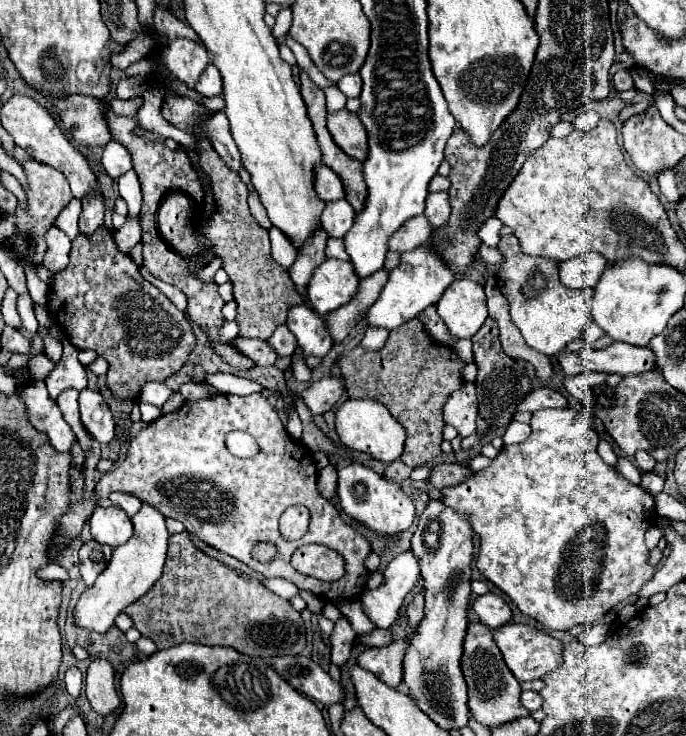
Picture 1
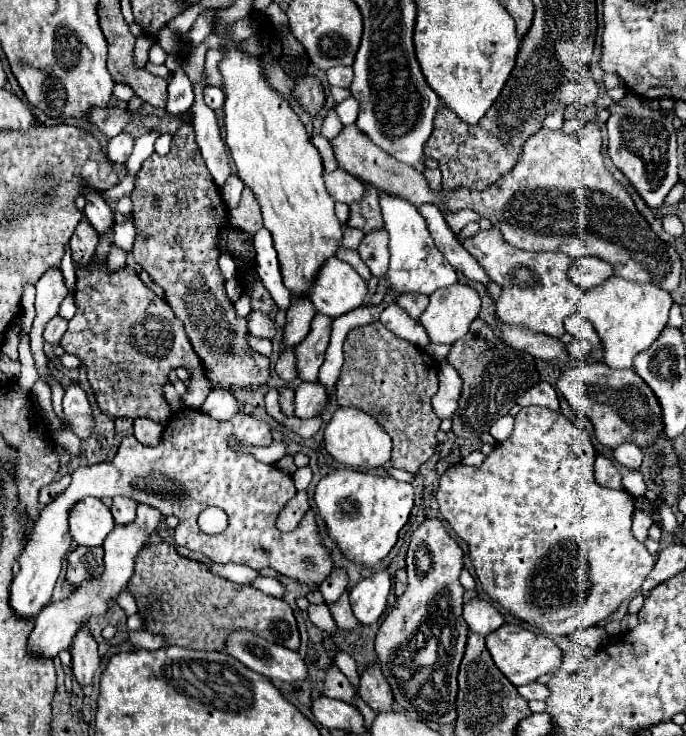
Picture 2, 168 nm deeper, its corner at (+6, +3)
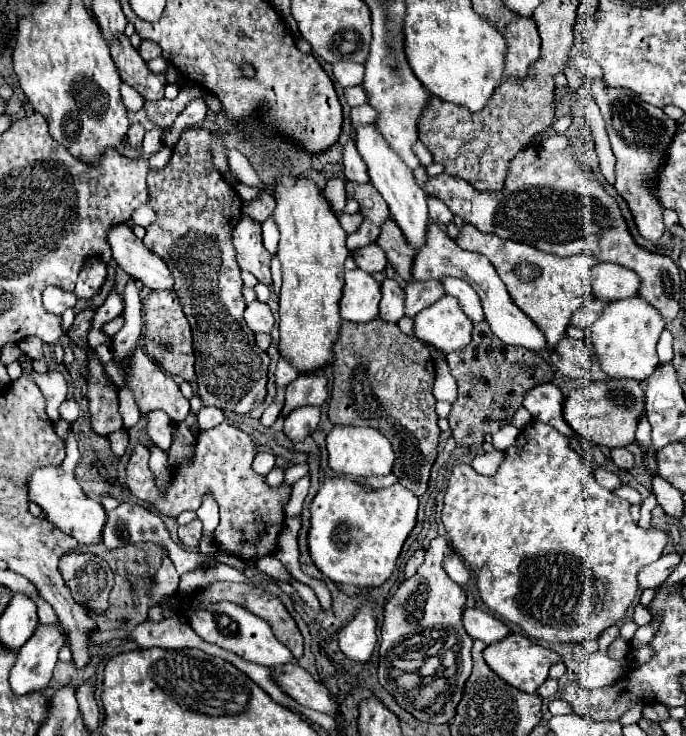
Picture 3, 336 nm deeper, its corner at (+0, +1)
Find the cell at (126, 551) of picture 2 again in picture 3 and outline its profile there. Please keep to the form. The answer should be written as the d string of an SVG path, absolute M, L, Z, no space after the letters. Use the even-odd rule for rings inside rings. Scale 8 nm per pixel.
M54 625L36 627L10 669L10 689L14 695L28 695L48 687L62 645L64 637Z

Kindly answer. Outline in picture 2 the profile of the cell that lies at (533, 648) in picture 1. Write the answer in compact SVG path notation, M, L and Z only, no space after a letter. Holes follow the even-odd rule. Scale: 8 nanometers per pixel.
M502 625L500 629L492 631L490 635L486 635L486 647L488 647L496 667L516 687L532 683L544 673L554 673L560 667L560 661L562 661L562 651L558 649L558 645L550 637L538 635L538 633L528 631L520 625Z

